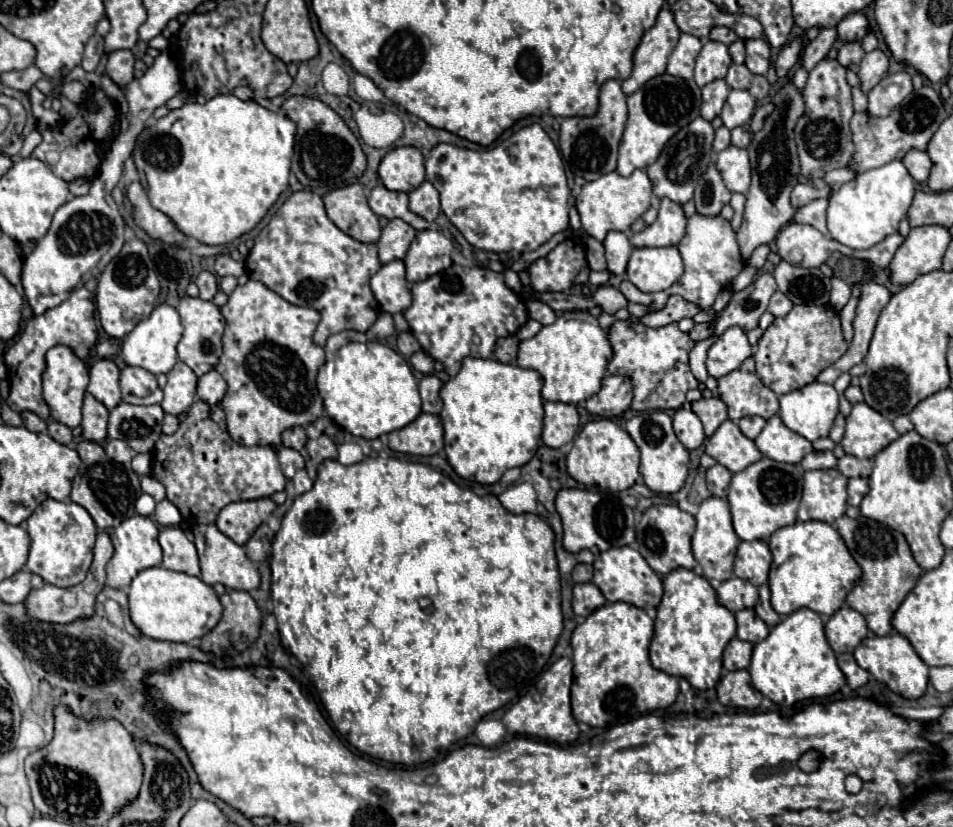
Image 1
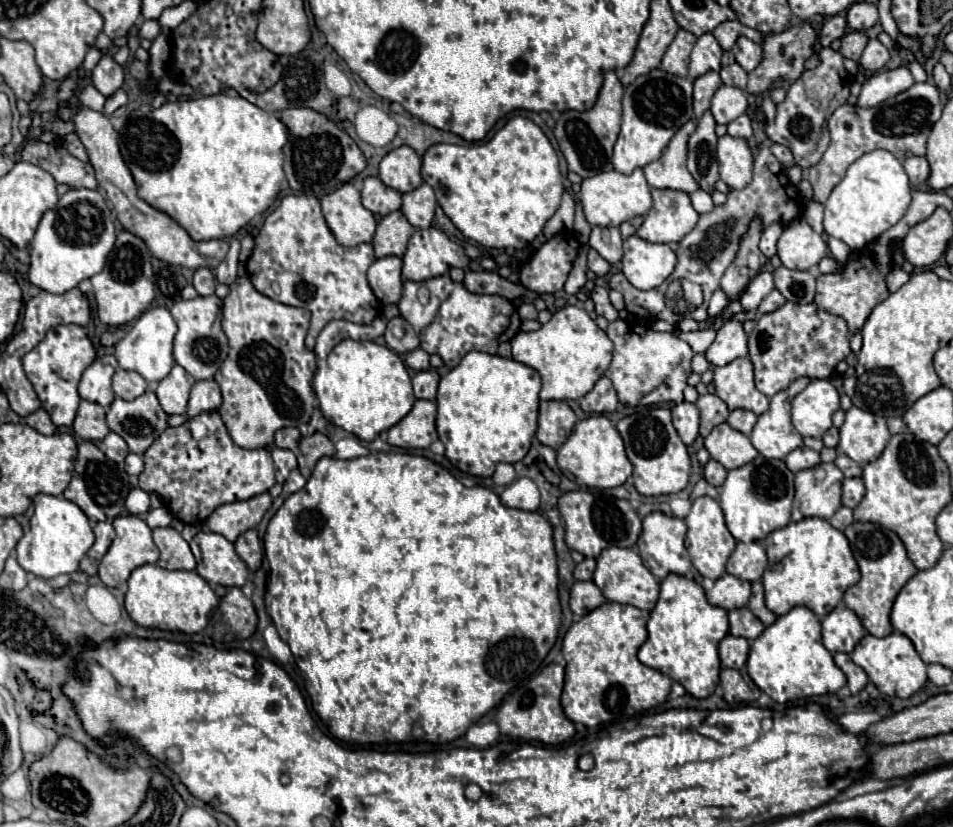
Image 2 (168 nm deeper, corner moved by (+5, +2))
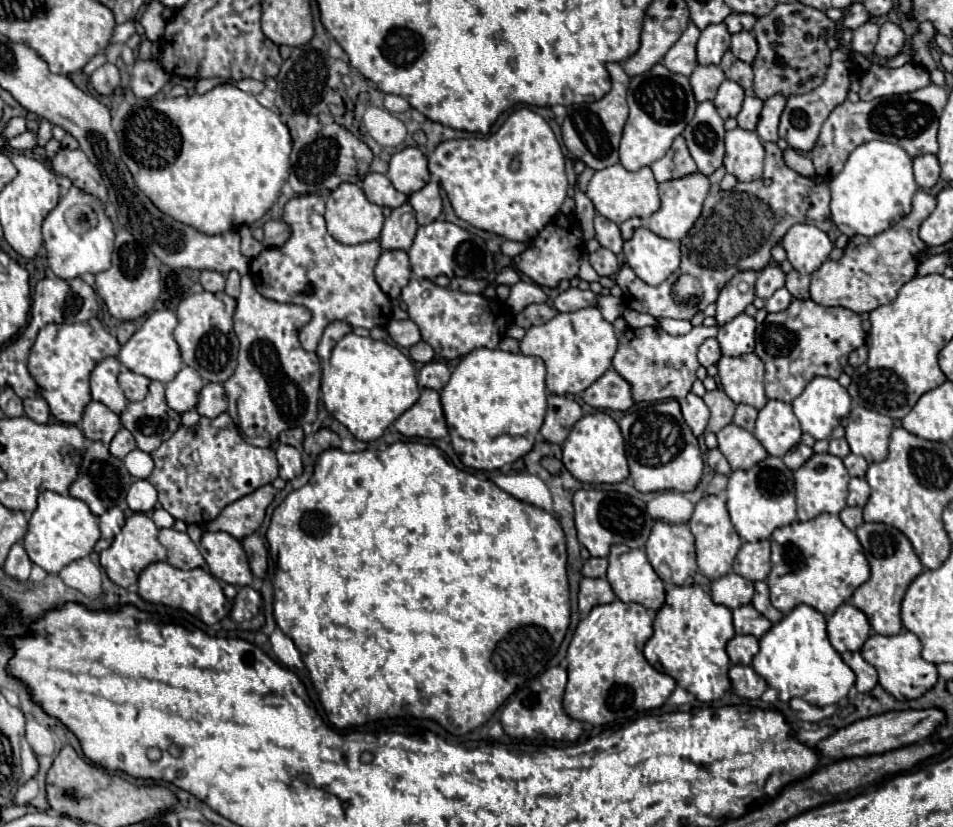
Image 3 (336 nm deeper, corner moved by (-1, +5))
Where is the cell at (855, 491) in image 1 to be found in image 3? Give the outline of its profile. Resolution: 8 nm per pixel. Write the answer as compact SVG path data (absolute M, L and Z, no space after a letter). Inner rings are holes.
M851 478L847 506L865 506L865 502L869 500L869 494L871 494L871 488L865 478Z

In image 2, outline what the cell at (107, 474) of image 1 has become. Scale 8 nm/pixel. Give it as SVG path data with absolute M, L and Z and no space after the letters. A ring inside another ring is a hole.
M83 441L79 445L79 455L77 455L77 461L75 461L73 479L71 479L71 483L69 483L69 487L65 489L63 495L65 495L65 499L79 505L83 509L83 513L89 517L91 523L113 521L115 517L123 515L125 513L125 499L127 499L129 489L131 489L129 475L121 473L117 463L109 461L105 457L105 453L95 443Z

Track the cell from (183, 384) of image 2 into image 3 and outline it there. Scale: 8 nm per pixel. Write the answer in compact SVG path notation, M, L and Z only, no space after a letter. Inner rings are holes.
M183 366L181 372L165 388L167 404L179 414L193 410L197 406L197 396L201 388L203 388L203 380L199 378L199 374L193 368Z

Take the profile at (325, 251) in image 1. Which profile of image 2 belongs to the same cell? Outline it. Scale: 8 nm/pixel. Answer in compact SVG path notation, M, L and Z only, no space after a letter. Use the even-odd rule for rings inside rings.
M287 195L265 219L255 237L255 247L247 261L247 273L259 293L279 303L311 311L311 329L305 337L305 345L307 349L313 349L319 331L329 321L345 319L367 325L381 313L381 303L373 295L365 275L373 261L375 255L371 243L355 247L343 247L337 243L315 197Z

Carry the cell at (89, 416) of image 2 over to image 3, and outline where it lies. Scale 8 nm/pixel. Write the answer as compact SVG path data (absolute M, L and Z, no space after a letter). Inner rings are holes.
M89 402L83 412L83 420L81 420L79 428L83 430L85 438L105 442L105 446L107 446L113 440L113 436L117 434L117 430L121 428L121 420L105 404Z

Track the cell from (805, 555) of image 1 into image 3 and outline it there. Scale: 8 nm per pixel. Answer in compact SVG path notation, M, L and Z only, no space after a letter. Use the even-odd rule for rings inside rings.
M819 514L813 520L793 522L771 534L771 572L767 586L771 590L773 606L783 614L799 604L807 604L829 618L837 606L847 602L867 580L869 562L859 538L839 520L839 516Z

